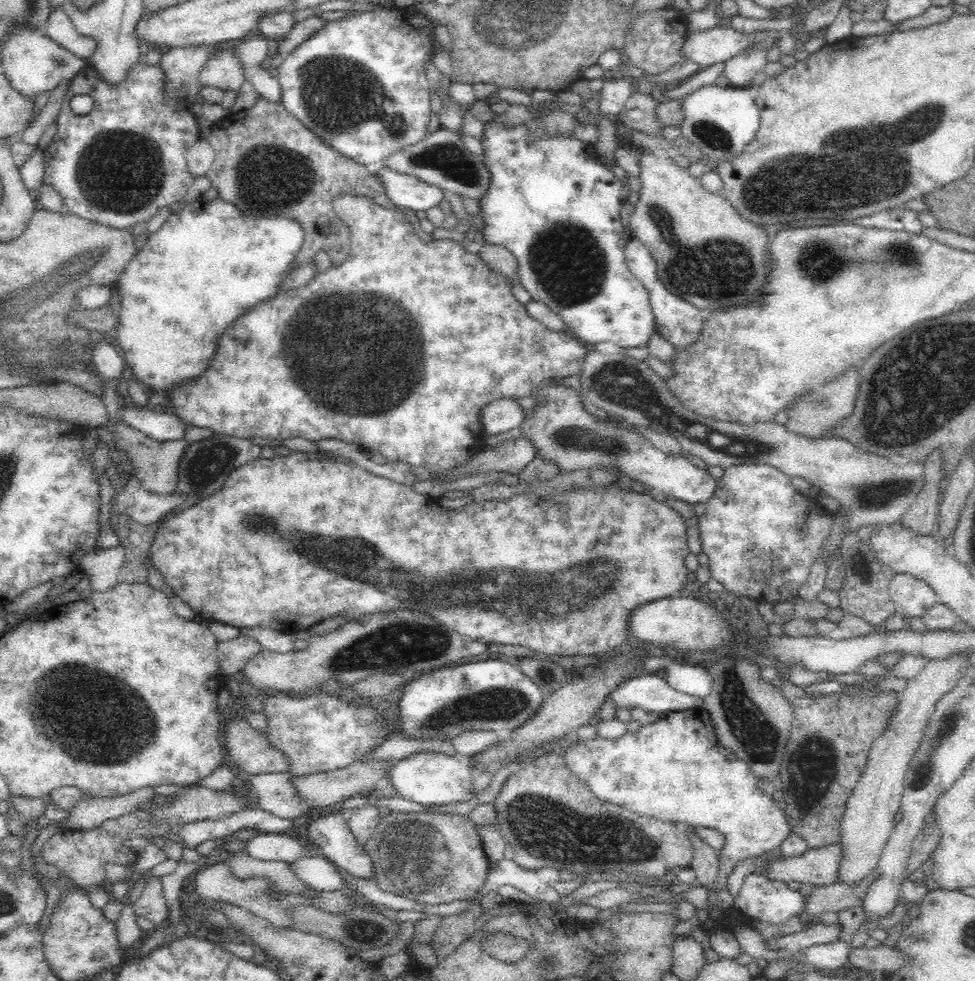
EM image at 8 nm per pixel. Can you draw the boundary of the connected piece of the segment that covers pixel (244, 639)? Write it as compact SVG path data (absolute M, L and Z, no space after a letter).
M241 634L232 640L217 640L219 672L232 675L232 672L242 669L244 662L260 648L261 644L249 634Z

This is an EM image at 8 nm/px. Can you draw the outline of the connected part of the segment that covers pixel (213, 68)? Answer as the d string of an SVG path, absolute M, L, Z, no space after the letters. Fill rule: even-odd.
M224 51L220 56L210 57L202 66L198 74L197 82L194 84L196 93L208 87L221 90L239 91L244 84L245 75L242 66L230 51Z

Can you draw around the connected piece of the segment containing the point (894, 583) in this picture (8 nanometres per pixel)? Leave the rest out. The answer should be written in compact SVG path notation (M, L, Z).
M894 573L889 583L889 592L899 612L906 612L910 617L922 617L922 614L940 602L936 592L926 582L910 574Z

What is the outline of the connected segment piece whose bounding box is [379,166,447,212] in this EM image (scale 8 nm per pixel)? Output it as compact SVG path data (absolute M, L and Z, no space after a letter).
M384 166L379 167L383 183L393 206L402 210L427 211L440 206L447 198L447 192L435 184L428 184L411 174L400 174Z

